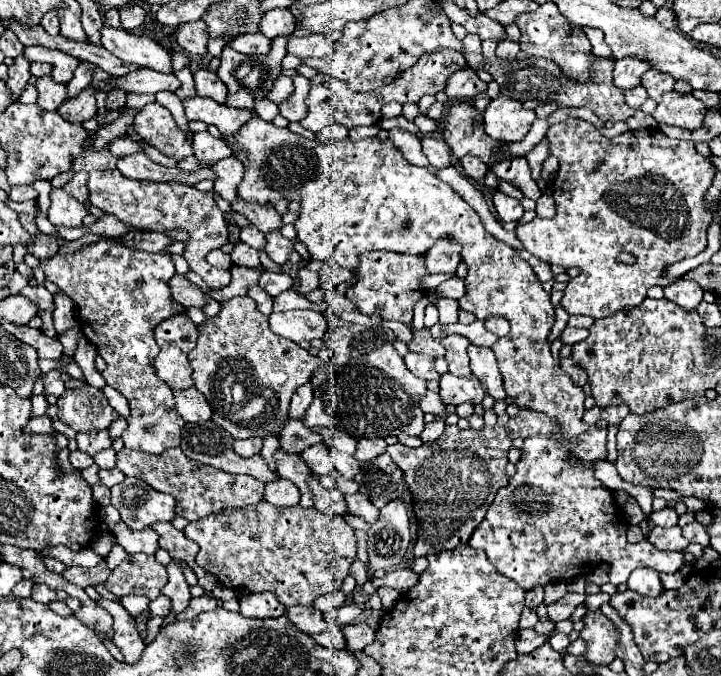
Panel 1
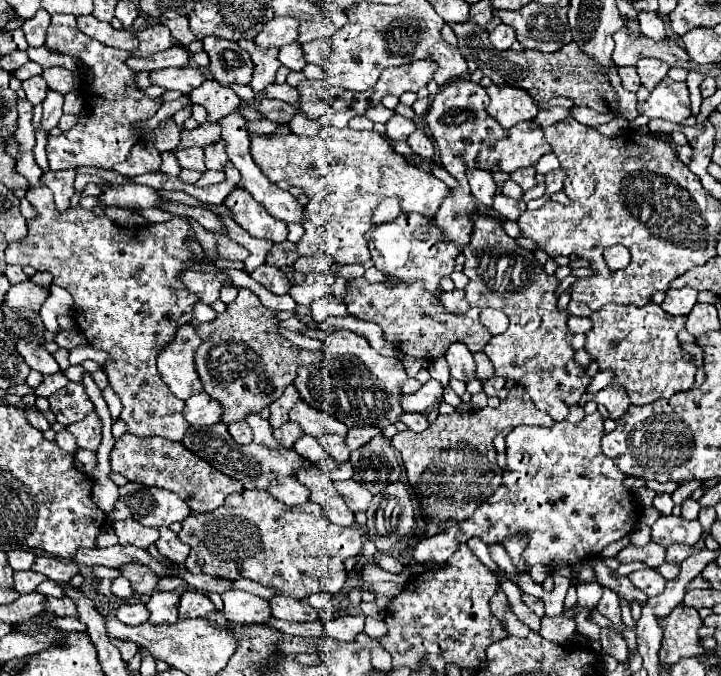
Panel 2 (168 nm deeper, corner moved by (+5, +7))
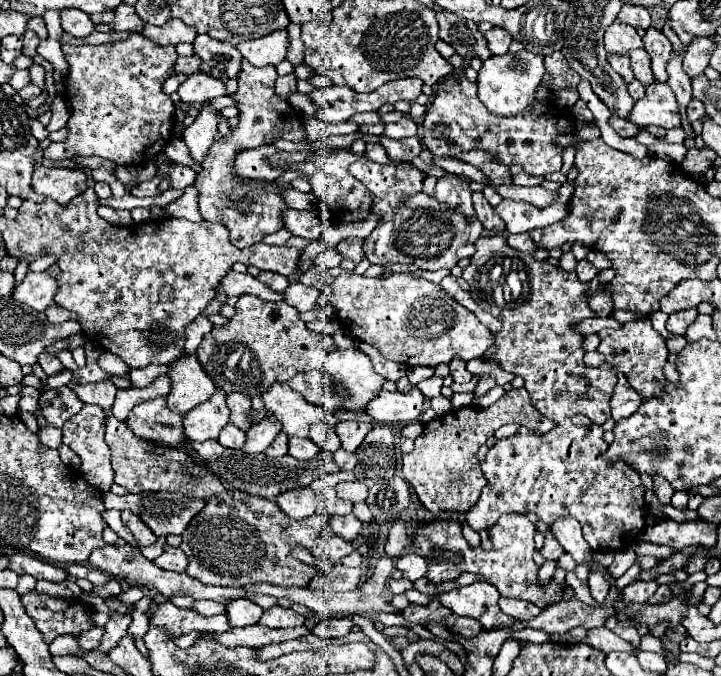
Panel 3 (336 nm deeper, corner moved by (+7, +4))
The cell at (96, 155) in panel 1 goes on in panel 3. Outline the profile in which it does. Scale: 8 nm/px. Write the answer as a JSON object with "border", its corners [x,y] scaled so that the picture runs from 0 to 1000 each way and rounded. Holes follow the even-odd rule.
{"border":[[[183,49],[175,61],[147,67],[89,64],[86,75],[92,81],[92,90],[97,93],[97,108],[92,114],[92,141],[100,164],[94,176],[94,206],[80,214],[64,217],[61,232],[72,238],[89,238],[103,232],[133,229],[141,235],[153,235],[164,244],[194,244],[200,238],[211,238],[219,226],[225,226],[239,203],[241,188],[241,152],[230,138],[225,138],[225,123],[241,105],[241,90],[247,84],[244,70],[222,70],[205,55]]]}

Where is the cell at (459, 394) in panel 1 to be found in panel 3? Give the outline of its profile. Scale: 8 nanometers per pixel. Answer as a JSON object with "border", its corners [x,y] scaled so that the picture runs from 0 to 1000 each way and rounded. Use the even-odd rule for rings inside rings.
{"border":[[[571,572],[566,581],[541,581],[530,578],[516,596],[508,599],[508,611],[521,623],[535,626],[569,626],[583,617],[588,608],[591,587],[580,572]]]}

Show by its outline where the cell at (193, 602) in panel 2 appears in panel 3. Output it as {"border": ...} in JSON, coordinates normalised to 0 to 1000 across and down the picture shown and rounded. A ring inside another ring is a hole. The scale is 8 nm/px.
{"border":[[[227,889],[216,907],[208,916],[211,925],[227,925],[239,942],[264,936],[264,933],[294,933],[294,936],[308,936],[316,933],[316,916],[311,910],[272,910],[266,901],[250,901],[239,889]]]}

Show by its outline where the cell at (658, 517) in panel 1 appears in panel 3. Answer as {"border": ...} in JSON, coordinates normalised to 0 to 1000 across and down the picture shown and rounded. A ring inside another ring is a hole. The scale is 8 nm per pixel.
{"border":[[[910,703],[910,706],[907,706],[907,729],[910,729],[910,735],[913,735],[913,741],[915,741],[918,747],[926,747],[935,723],[929,720],[929,714],[926,714],[921,706]]]}

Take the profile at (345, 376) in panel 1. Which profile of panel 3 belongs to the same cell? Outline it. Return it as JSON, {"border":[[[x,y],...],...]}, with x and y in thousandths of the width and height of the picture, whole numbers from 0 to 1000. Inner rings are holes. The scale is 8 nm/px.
{"border":[[[463,516],[455,522],[455,531],[447,546],[441,549],[427,549],[408,555],[402,572],[413,578],[427,596],[449,602],[455,611],[469,611],[469,608],[491,608],[497,614],[505,611],[505,602],[521,590],[521,584],[533,575],[533,558],[519,549],[519,540],[508,522],[499,516]]]}

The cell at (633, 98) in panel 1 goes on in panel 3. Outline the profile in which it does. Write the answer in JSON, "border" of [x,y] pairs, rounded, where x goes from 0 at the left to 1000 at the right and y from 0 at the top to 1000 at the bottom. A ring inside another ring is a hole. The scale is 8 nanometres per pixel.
{"border":[[[843,81],[843,90],[846,90],[849,102],[865,114],[865,120],[868,120],[868,123],[874,123],[874,120],[879,117],[871,84],[865,84],[865,81]]]}

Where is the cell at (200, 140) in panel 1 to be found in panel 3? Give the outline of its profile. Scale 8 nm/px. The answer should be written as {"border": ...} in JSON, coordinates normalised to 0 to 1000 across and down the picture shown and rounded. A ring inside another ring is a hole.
{"border":[[[244,241],[241,247],[236,247],[233,259],[236,259],[236,265],[239,265],[239,277],[241,277],[241,280],[258,280],[258,277],[266,274],[269,265],[272,265],[272,256],[269,256],[264,247],[252,244],[252,241]]]}

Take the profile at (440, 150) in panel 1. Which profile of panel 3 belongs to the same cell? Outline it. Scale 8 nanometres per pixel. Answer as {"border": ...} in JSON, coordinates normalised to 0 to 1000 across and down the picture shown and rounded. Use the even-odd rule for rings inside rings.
{"border":[[[527,200],[527,212],[533,214],[535,226],[549,235],[549,238],[571,238],[583,229],[585,223],[585,212],[580,203],[566,203],[566,206],[555,206],[555,209],[544,209],[533,200]]]}

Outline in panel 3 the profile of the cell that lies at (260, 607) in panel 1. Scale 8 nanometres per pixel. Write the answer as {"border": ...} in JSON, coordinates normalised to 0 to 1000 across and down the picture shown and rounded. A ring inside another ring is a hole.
{"border":[[[327,886],[313,895],[313,913],[322,928],[344,928],[361,919],[366,901],[344,886]]]}

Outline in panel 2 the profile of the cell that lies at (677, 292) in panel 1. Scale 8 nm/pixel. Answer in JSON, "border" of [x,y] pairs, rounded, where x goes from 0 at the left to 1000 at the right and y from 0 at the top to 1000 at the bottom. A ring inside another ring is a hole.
{"border":[[[946,426],[946,429],[926,429],[924,444],[918,447],[918,456],[932,464],[932,467],[951,467],[965,450],[968,432],[960,426]]]}

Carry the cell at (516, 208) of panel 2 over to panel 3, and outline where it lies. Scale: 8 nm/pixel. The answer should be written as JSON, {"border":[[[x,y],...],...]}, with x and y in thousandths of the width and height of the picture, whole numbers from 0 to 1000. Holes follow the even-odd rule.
{"border":[[[696,294],[696,300],[688,303],[685,312],[702,330],[705,345],[730,345],[735,339],[760,336],[766,330],[774,330],[777,324],[785,321],[788,306],[785,300],[768,300],[766,306],[755,306],[755,312],[749,312],[746,306],[738,306],[735,300]]]}

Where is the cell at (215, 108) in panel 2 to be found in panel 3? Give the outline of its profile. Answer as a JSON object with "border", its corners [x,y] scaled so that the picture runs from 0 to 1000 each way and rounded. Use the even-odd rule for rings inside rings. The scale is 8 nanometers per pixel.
{"border":[[[280,152],[277,158],[277,170],[272,173],[272,179],[255,191],[255,212],[264,220],[264,229],[269,232],[272,241],[280,241],[280,235],[286,232],[297,200],[302,197],[302,170],[305,164],[300,164],[294,158],[294,152]]]}

